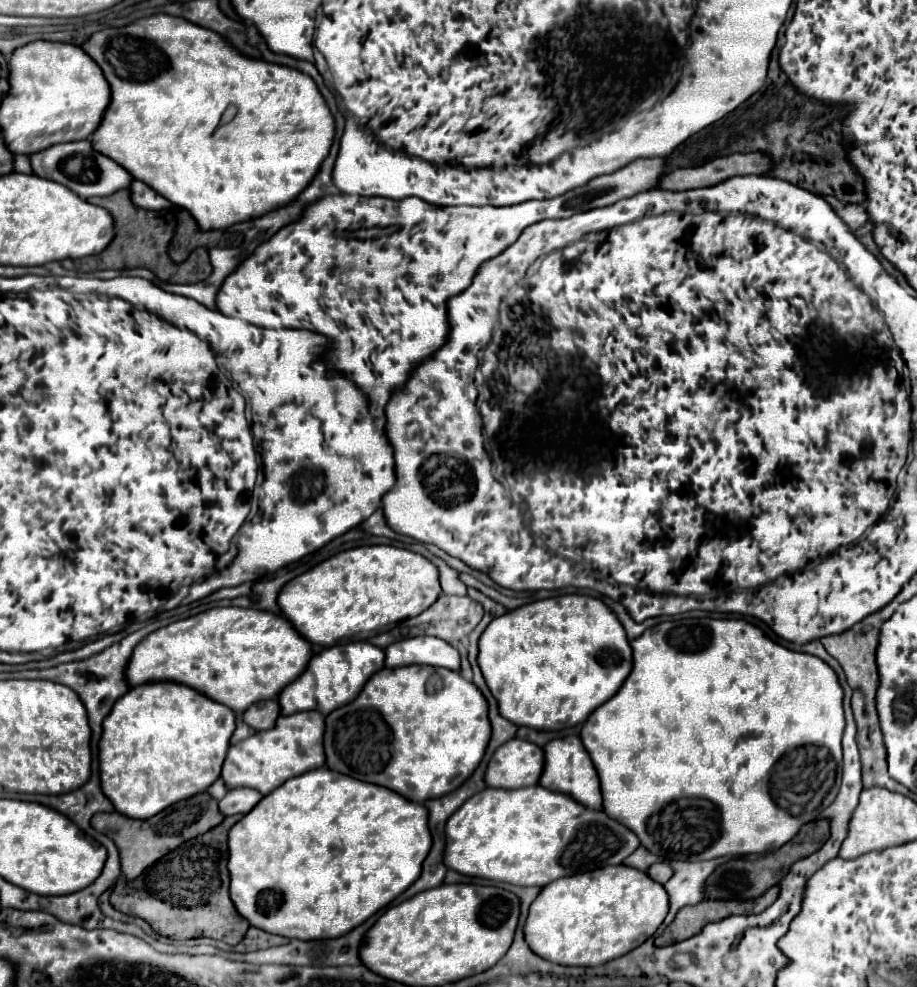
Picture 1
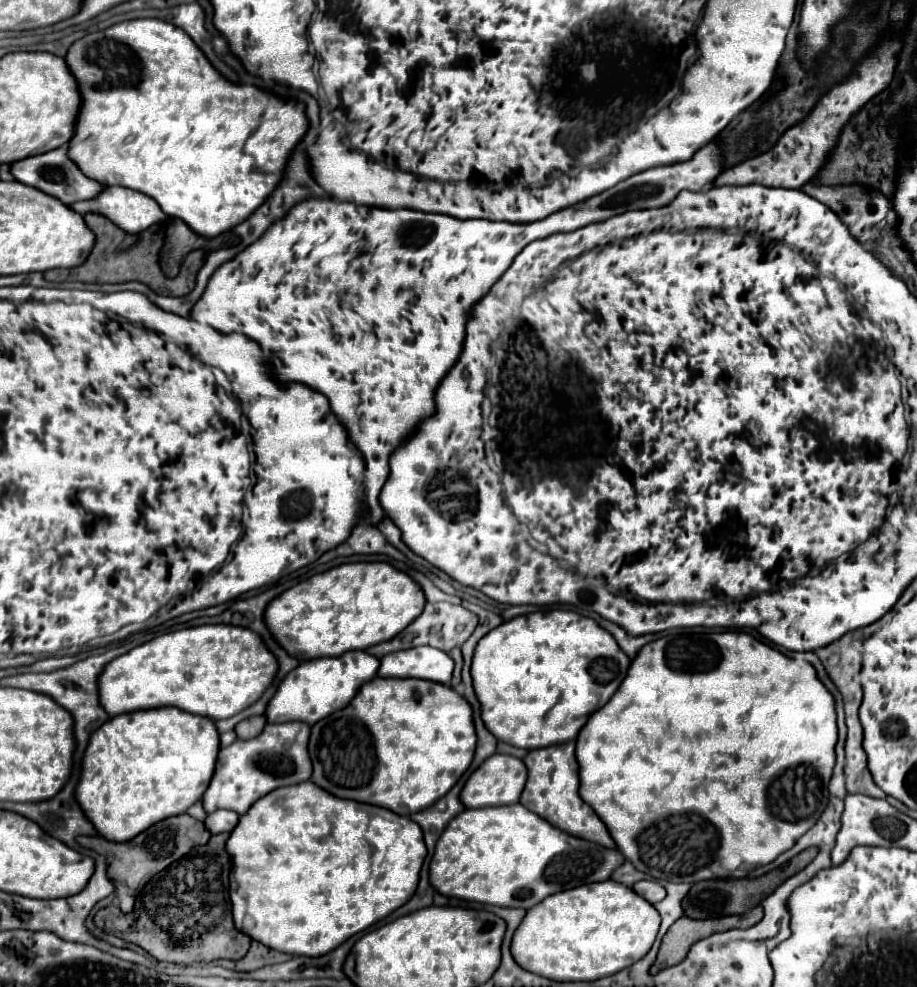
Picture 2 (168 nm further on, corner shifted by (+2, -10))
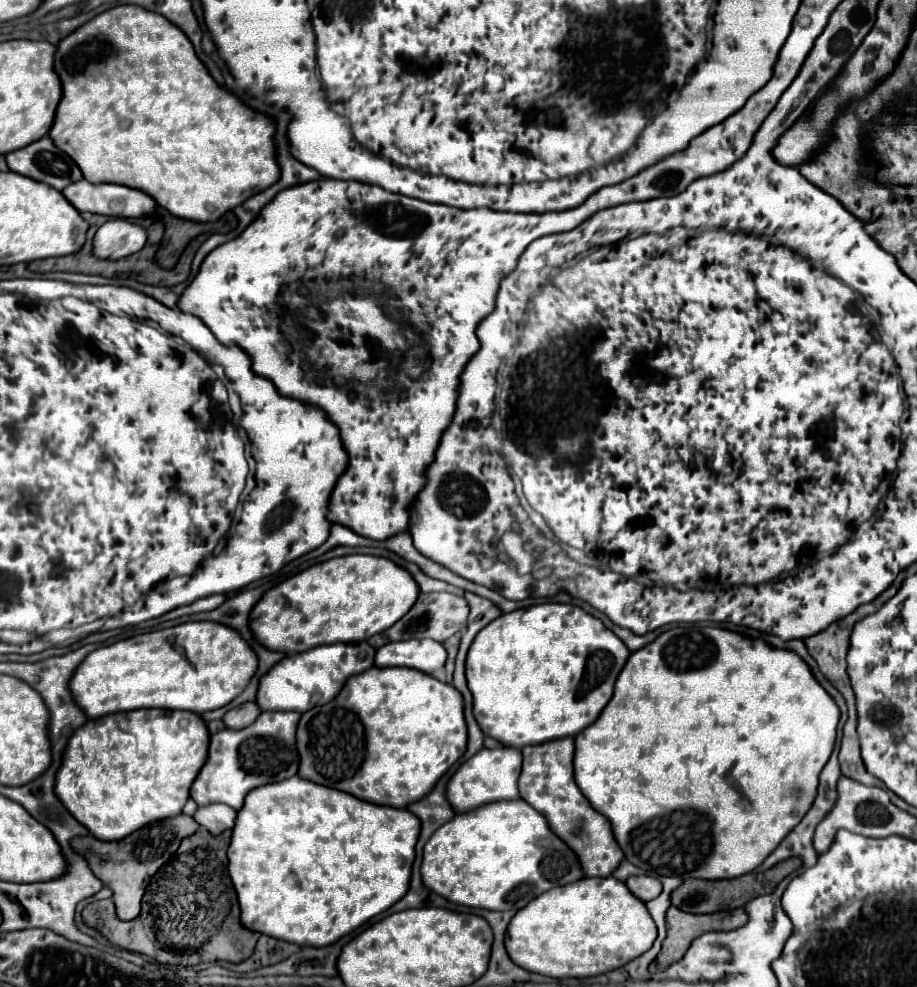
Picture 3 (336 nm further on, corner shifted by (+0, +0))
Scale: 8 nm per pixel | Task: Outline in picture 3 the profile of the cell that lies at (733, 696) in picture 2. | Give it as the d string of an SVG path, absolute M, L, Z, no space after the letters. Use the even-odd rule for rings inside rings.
M702 623L680 625L664 631L656 641L634 651L628 657L616 681L614 697L610 699L610 703L604 707L596 723L592 723L588 729L584 729L574 737L576 741L574 781L582 791L582 795L590 801L592 809L602 813L610 821L614 837L632 865L644 871L654 871L658 875L668 875L668 877L676 875L682 879L690 879L690 877L706 879L706 881L734 879L752 873L778 847L778 843L802 821L804 813L812 807L818 789L818 775L828 763L828 757L834 749L838 719L840 719L838 705L820 687L820 683L810 673L808 665L796 653L786 649L774 649L760 639L748 639L728 629L718 629ZM674 811L694 811L706 817L688 819L692 825L698 823L698 833L694 833L696 827L692 827L692 833L682 833L682 831L674 833L674 829L682 825L682 817L664 817L664 815L672 815Z

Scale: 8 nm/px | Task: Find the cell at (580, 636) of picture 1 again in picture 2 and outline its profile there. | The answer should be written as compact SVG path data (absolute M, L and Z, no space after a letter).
M552 609L518 615L498 625L490 635L484 635L474 651L472 681L478 701L482 703L482 719L488 731L514 747L538 749L576 739L588 717L604 707L616 693L628 667L630 657L594 619L568 609Z

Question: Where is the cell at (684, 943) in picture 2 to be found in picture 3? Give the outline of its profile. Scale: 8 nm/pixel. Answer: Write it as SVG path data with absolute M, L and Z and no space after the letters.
M670 907L666 913L666 929L668 935L662 943L662 951L656 957L654 965L658 971L668 969L668 965L680 961L692 941L708 931L732 931L746 923L746 911L734 909L734 911L722 911L714 915L692 915L682 913L676 907Z

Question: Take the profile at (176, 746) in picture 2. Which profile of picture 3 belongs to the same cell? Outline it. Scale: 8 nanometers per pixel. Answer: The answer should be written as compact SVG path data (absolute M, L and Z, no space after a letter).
M136 709L88 719L76 729L64 749L64 761L60 773L56 773L56 795L64 801L64 807L72 817L90 829L96 839L124 839L152 821L162 821L164 817L176 817L182 813L182 807L190 797L190 785L208 757L208 743L210 735L206 723L200 715L190 711Z

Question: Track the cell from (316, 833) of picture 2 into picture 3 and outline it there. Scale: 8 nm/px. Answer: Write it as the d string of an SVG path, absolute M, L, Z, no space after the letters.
M298 775L256 787L244 799L228 847L228 873L238 893L242 925L296 945L332 945L400 901L410 883L420 819L408 809L360 801Z

